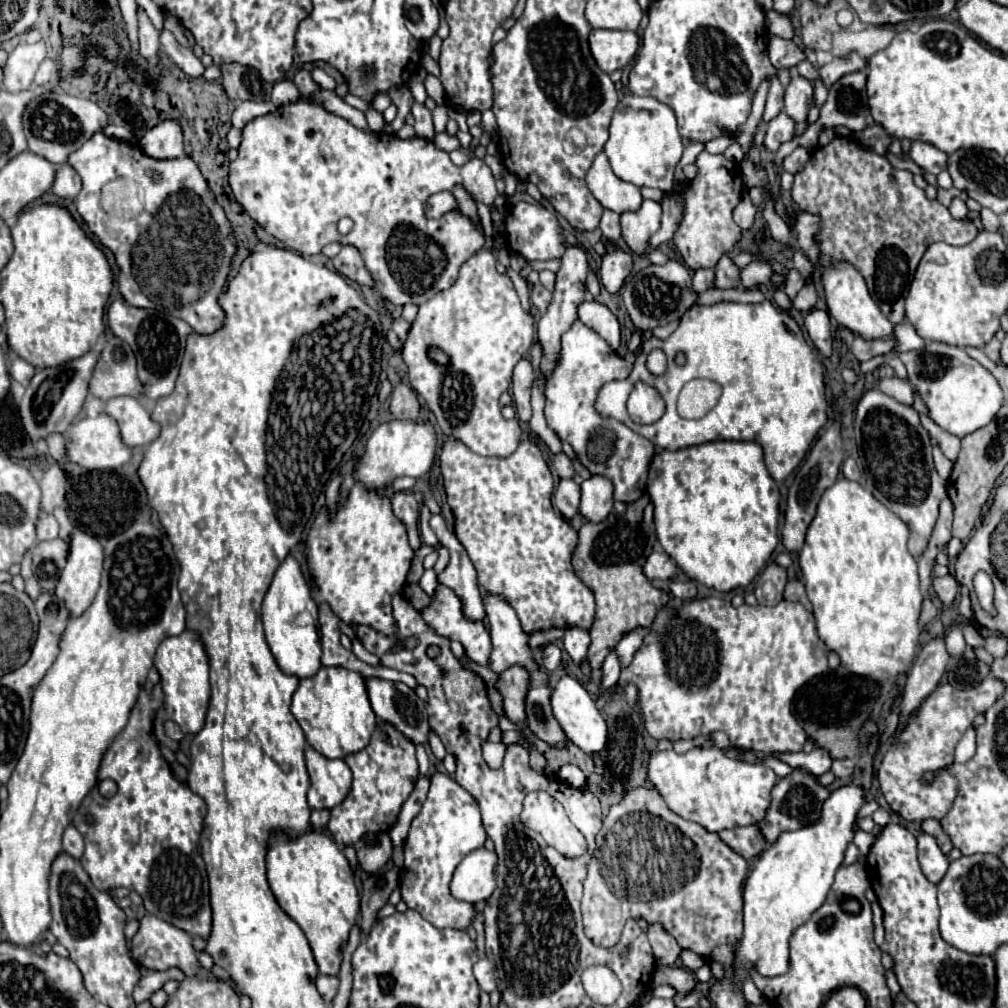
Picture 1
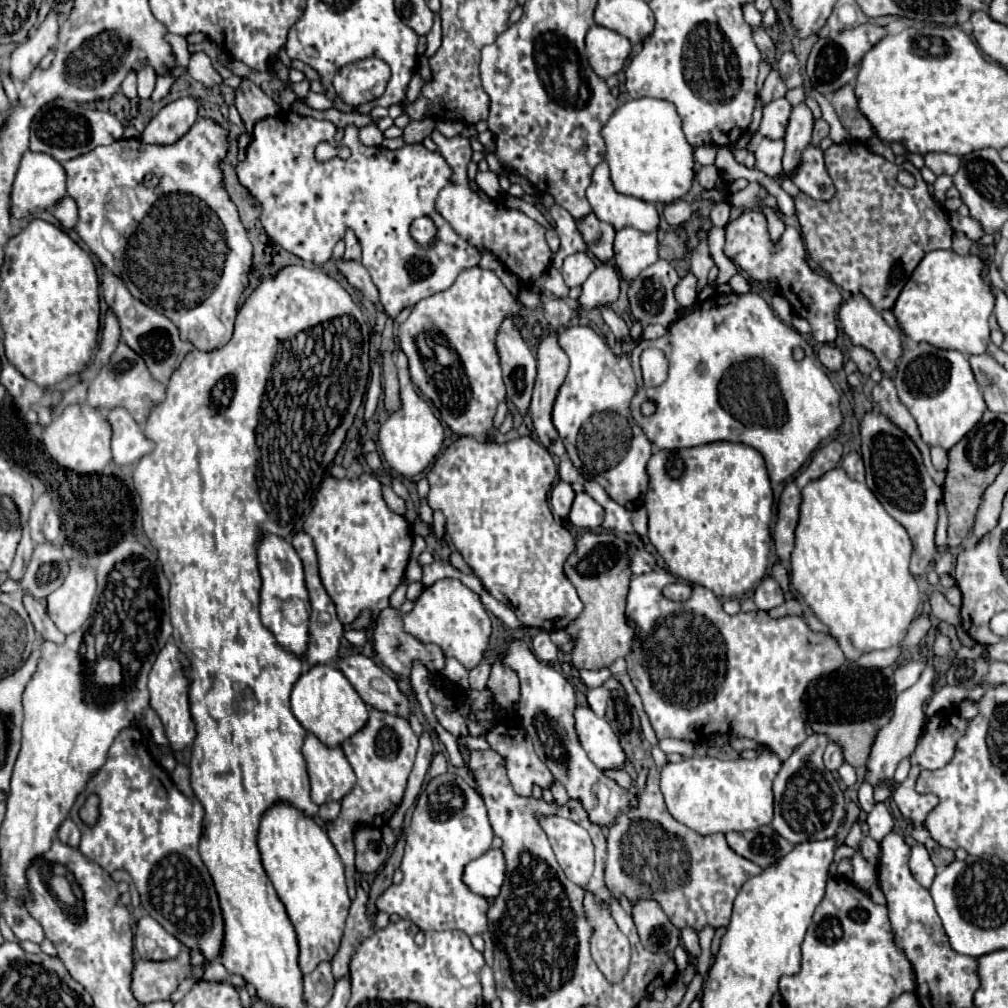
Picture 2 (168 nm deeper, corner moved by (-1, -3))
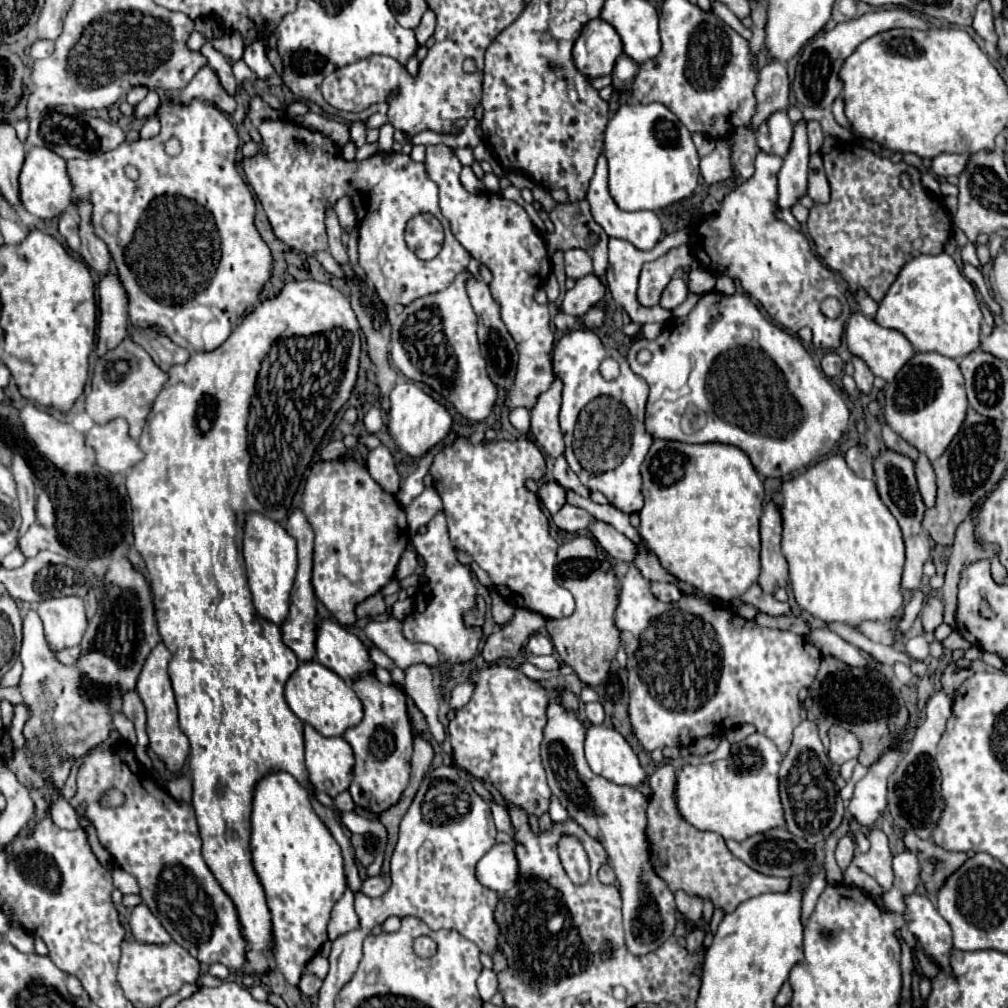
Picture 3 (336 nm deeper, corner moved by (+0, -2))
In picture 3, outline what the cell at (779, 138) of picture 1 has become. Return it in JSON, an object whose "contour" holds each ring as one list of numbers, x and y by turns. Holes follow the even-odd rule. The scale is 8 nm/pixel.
{"contour":[[760,150,756,156,754,176,734,188,714,216,702,218,698,226,692,228,690,250,702,262,704,270,718,276,730,276,740,282,742,288,758,300,782,328,790,330,790,334,808,326,814,334,812,342,816,348,834,350,840,346,850,306,846,296,838,290,834,274,812,254,810,242,804,234,774,218,774,212,778,210,776,174,780,166,780,156,770,156],[828,296,838,298,842,304,842,314,834,320,820,312,820,304]]}

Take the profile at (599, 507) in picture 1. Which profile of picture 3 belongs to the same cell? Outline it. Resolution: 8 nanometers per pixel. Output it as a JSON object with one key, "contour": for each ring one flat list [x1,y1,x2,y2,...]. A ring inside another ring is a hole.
{"contour":[[564,504,560,512,556,512,554,516,554,524,566,532,578,532,582,528,588,528,594,520,592,514,588,514,584,508,572,506,572,504]]}

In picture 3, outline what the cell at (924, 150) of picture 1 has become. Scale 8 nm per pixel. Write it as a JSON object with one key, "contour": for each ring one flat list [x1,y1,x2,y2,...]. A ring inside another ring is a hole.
{"contour":[[940,154,936,158,932,158,932,172,938,176,938,178,946,178,946,176,958,176,964,166,968,162,968,156,964,154]]}

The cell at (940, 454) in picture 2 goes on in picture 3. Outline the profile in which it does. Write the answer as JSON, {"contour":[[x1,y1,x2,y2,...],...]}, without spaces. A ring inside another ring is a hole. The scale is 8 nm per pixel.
{"contour":[[922,456,916,460,916,478,920,486,920,494,924,498,924,504,928,508,934,506,936,500,936,476,934,476,934,466,928,460,928,456]]}

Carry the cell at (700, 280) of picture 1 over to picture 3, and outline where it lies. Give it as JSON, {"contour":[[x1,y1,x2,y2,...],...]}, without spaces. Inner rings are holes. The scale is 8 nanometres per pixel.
{"contour":[[676,278,662,292,660,306,666,310,674,310,676,306,680,306,686,300,686,296,688,296,688,284,682,278]]}

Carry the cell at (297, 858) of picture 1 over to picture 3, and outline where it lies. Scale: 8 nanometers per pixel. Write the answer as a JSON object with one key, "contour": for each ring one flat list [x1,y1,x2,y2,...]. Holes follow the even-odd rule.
{"contour":[[274,772,264,776,254,790,252,804,252,864,266,890,266,900,272,912,274,928,274,960,278,970,290,984,298,984,304,966,316,956,320,946,328,940,328,922,334,904,342,898,346,890,346,876,342,868,340,846,332,838,324,822,314,814,308,792,286,772]]}

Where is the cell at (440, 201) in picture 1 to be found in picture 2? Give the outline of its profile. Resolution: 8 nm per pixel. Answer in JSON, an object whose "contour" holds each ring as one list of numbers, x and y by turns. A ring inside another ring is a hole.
{"contour":[[437,129,431,133,433,143,437,145,437,151,443,155,447,165,451,167,453,175,449,183,439,191,437,197,437,211,449,221,449,225,455,229,455,233,465,239,469,245,481,249,489,249,509,273,513,273,523,283,537,281,549,267,551,267,551,249,545,241,545,229,531,217,527,217,519,209,509,209,501,201,489,201,481,199,467,181,467,163,471,161,471,143,469,139,457,135,457,137,443,137]]}

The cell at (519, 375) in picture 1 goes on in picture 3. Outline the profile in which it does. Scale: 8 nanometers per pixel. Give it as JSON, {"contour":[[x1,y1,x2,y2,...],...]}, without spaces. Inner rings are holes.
{"contour":[[470,280,468,282,468,294,474,312,478,314,478,340,480,340,480,350,482,356,486,358,490,378,498,388,510,390,514,386,514,372,518,368,518,344,514,344,514,338,510,332,506,332,506,324,502,324,500,312,498,312,498,302,494,300,490,288,482,280]]}

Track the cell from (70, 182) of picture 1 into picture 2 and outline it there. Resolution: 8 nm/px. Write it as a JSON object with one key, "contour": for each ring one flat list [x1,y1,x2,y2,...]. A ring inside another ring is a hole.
{"contour":[[71,197,61,199,57,203,53,215,63,225,63,229,75,229,75,225,77,225,77,209,75,209,75,201,71,201]]}

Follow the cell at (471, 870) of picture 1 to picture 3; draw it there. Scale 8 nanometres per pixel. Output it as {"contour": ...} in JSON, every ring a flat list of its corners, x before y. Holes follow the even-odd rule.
{"contour":[[494,844,476,864,478,882,500,896,514,886,516,876,518,862,512,844]]}

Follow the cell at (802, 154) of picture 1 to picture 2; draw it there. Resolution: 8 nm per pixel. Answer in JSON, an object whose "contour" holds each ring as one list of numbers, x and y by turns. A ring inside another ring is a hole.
{"contour":[[809,145,803,153,803,165,799,165,799,169,795,171,793,183,807,193,813,199,819,201,829,201,835,195,835,187,833,181,825,169,823,163,823,151,819,147]]}

